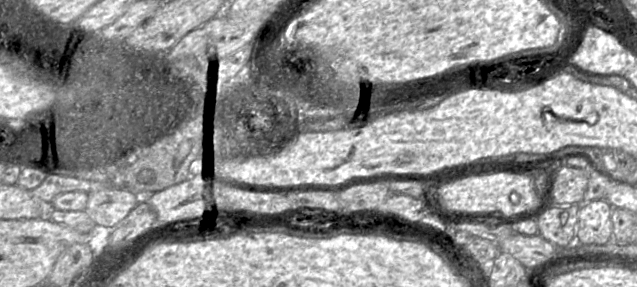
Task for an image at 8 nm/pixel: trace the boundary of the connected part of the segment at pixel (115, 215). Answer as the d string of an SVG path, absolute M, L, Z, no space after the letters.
M101 189L88 194L84 210L97 225L113 227L140 202L136 195L120 189Z

